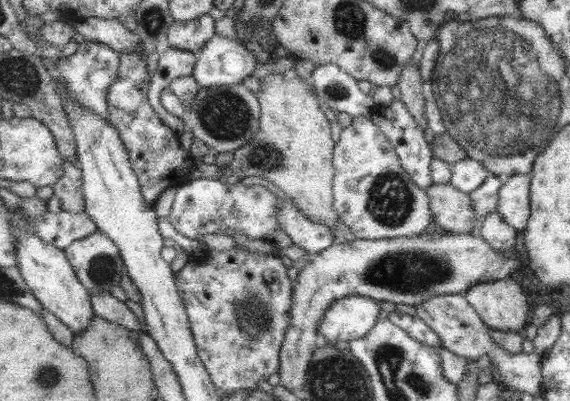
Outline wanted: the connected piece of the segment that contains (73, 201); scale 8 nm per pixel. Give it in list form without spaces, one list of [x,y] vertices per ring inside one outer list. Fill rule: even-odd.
[[[65,162],[64,168],[63,177],[52,186],[54,195],[61,199],[65,211],[83,213],[86,211],[83,171],[79,164],[71,162]]]

